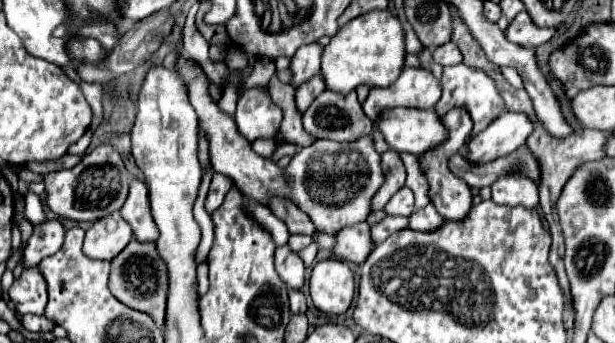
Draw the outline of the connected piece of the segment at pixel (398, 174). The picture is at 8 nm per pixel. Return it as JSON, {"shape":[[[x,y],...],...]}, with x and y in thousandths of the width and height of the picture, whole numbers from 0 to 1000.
{"shape":[[[628,440],[621,452],[624,469],[624,499],[628,499],[628,528],[624,539],[615,551],[615,563],[605,580],[605,615],[618,615],[624,609],[624,598],[631,592],[631,580],[657,545],[660,528],[660,499],[657,499],[657,475],[650,469],[650,452],[644,440]]]}

